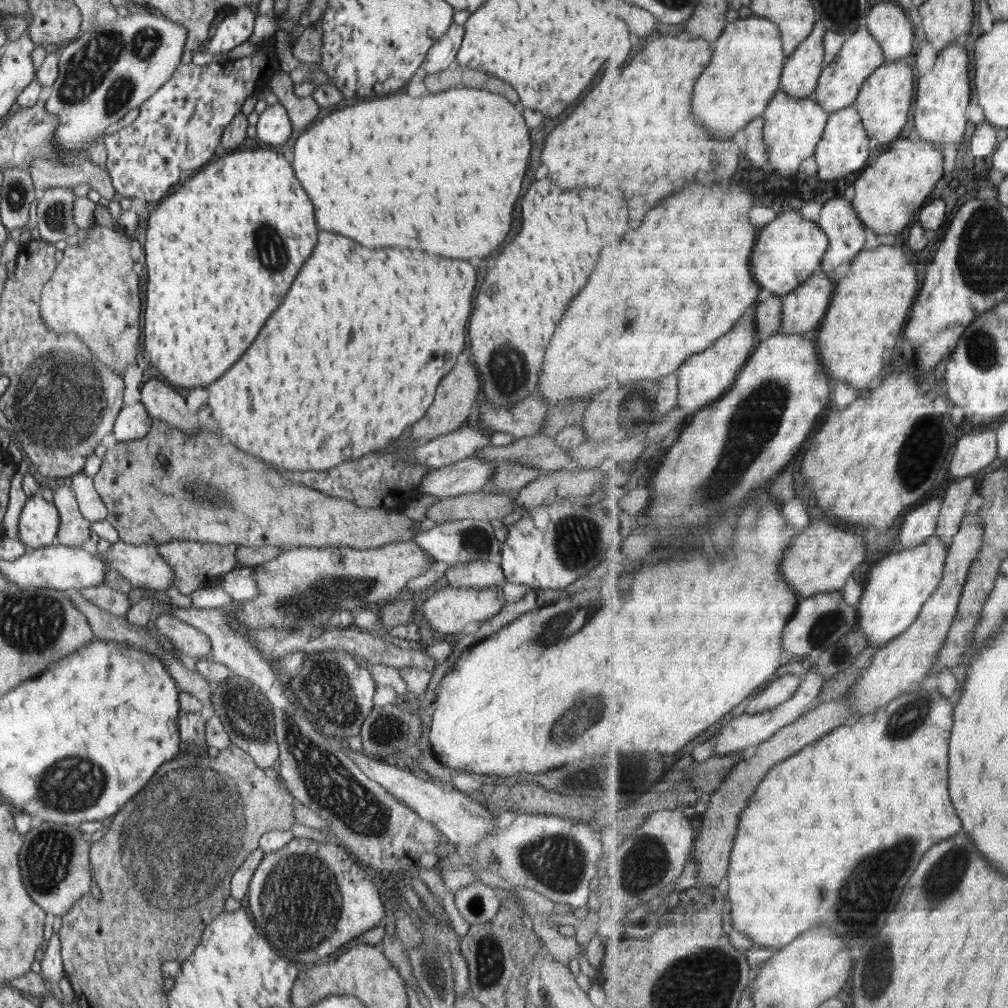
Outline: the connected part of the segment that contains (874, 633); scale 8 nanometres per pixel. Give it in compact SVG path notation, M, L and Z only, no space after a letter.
M932 536L926 543L884 558L870 571L866 595L858 607L860 626L866 629L872 645L885 647L902 636L921 617L926 603L942 588L947 575L950 546L942 537Z

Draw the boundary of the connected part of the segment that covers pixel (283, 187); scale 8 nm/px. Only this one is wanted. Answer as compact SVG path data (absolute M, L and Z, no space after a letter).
M232 150L227 156L201 167L192 178L184 178L176 192L157 202L153 210L149 212L143 258L148 269L146 309L144 310L144 334L146 334L144 350L150 356L150 362L166 376L166 380L175 388L177 386L189 389L194 389L196 386L206 388L214 380L218 380L234 362L238 362L238 358L246 352L246 348L252 344L252 340L262 330L264 322L278 308L288 288L292 286L298 270L302 268L306 258L312 254L316 242L318 242L318 228L314 220L314 206L308 200L306 192L302 190L298 178L294 176L290 162L286 162L282 154L276 154L272 150L252 150L252 152Z

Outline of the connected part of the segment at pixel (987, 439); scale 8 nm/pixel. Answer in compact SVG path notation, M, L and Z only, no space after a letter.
M996 428L962 436L950 472L956 477L970 477L1001 460Z

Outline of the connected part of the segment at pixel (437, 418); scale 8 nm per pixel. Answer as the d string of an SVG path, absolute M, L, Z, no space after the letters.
M472 362L454 366L452 372L446 378L442 378L442 382L436 390L436 400L430 406L430 410L426 412L426 416L412 426L411 438L414 440L427 438L430 441L462 427L462 424L474 416L474 405L477 402L478 394L480 394L480 386L481 378L478 376L478 370L474 368Z

